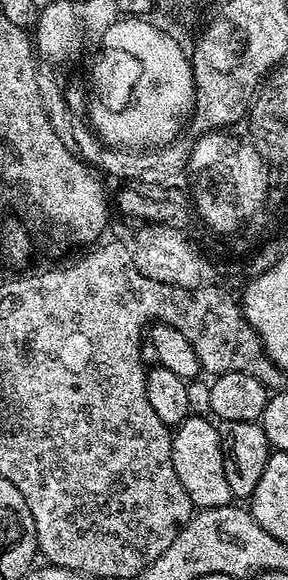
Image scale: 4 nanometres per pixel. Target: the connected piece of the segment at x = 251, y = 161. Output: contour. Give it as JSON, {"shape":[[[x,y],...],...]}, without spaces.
{"shape":[[[225,129],[202,134],[201,147],[197,147],[197,155],[193,155],[193,187],[197,191],[198,206],[205,218],[222,230],[240,223],[271,186],[271,168],[263,156],[257,159],[253,154],[252,142],[229,134],[233,133]]]}

